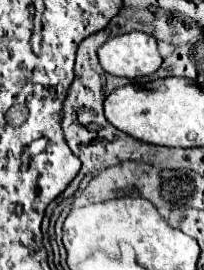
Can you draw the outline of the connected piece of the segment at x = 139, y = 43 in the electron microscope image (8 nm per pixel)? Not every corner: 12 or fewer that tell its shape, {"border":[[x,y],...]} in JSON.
{"border":[[140,31],[98,49],[106,73],[126,79],[162,65],[156,39]]}

